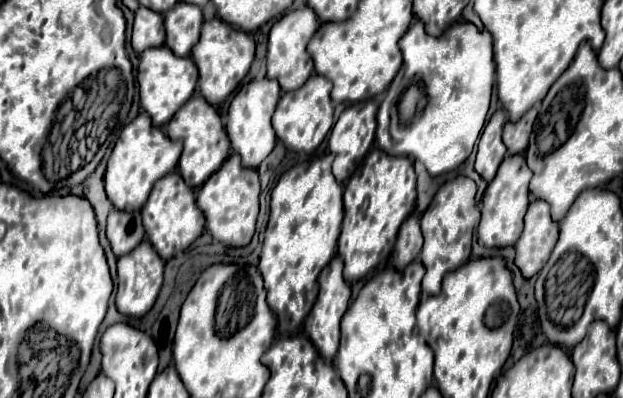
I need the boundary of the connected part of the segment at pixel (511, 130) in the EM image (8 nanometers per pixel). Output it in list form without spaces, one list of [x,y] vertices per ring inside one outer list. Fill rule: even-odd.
[[[536,108],[528,110],[520,120],[516,122],[506,122],[504,124],[504,144],[508,148],[508,156],[512,154],[520,154],[526,150],[528,146],[528,140],[530,140],[530,134],[532,134],[532,126],[534,126],[534,120],[536,120]]]

